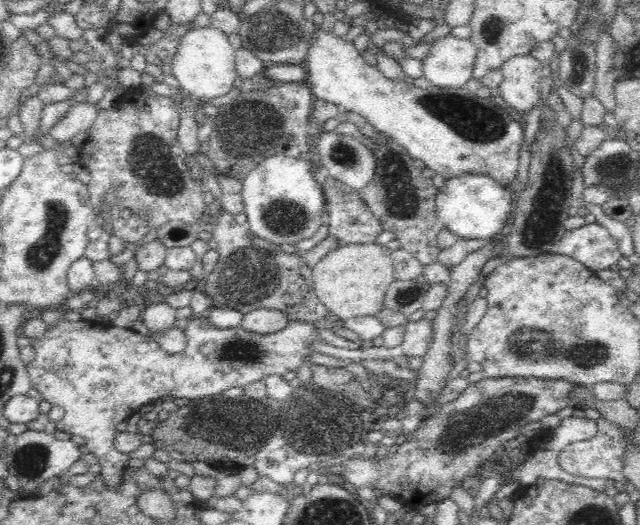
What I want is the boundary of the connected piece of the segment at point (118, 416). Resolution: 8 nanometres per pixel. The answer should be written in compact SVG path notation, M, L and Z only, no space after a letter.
M206 314L189 319L187 326L183 330L186 338L186 347L183 349L183 352L180 352L179 354L167 354L167 352L157 345L157 341L153 340L153 337L149 336L149 334L141 335L141 333L135 332L134 330L113 327L110 325L110 323L100 324L93 321L84 321L83 319L79 319L78 321L70 321L63 317L61 320L59 320L59 322L51 324L51 326L45 324L45 328L46 330L43 332L43 334L36 338L32 338L32 341L29 343L29 345L35 349L35 359L26 364L26 371L28 372L32 388L39 391L44 400L51 406L55 405L64 410L64 417L56 424L56 427L58 430L61 430L61 432L67 432L67 434L71 434L71 436L81 436L81 438L85 438L85 440L87 440L86 446L84 447L84 452L91 452L91 454L95 454L98 463L101 466L100 473L103 474L104 488L111 490L111 492L115 492L115 494L117 494L117 492L119 492L125 486L123 482L123 474L125 474L125 470L128 468L128 461L130 459L127 454L119 452L119 450L114 447L114 438L118 432L115 426L117 426L119 422L126 421L132 414L138 411L141 406L151 403L156 398L185 398L185 400L195 402L195 400L199 398L222 394L231 388L245 389L247 386L249 386L249 384L253 384L253 382L264 382L267 380L267 378L271 378L271 376L279 376L283 379L288 372L294 372L296 374L296 372L304 364L307 364L307 360L309 360L311 364L309 368L313 368L315 365L317 365L311 361L311 357L315 353L319 353L318 350L316 350L316 346L319 343L325 343L325 341L319 336L319 327L315 323L310 323L307 321L291 322L283 330L273 334L257 334L256 332L245 330L240 326L233 328L231 325L229 325L227 329L217 328L217 326L213 326L213 324L211 324L211 321L208 319Z

